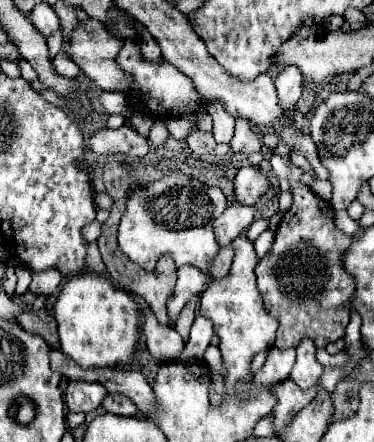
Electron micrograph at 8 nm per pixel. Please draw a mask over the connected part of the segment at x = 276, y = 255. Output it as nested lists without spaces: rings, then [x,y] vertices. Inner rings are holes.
[[[291,167],[289,191],[295,201],[275,231],[271,251],[255,267],[257,289],[265,309],[279,321],[277,349],[297,347],[303,337],[311,337],[317,347],[327,347],[343,339],[349,323],[349,299],[353,295],[353,279],[341,263],[341,253],[349,247],[353,237],[333,225],[331,203],[319,199],[307,185],[299,183],[299,177],[301,171]]]

